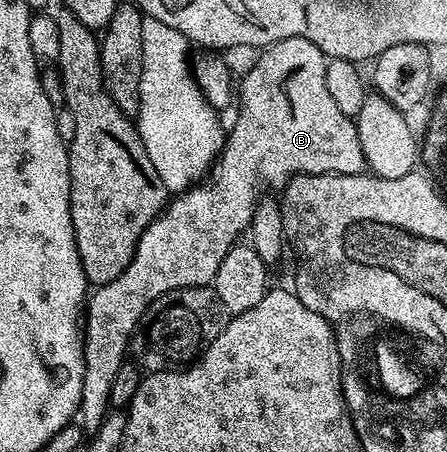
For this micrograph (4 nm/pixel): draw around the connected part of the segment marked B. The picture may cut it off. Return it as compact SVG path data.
M285 38L278 40L275 44L268 44L266 48L258 53L259 56L255 60L255 65L248 70L243 76L243 81L237 84L237 104L239 100L239 113L235 116L235 125L229 128L226 133L223 148L219 151L219 155L215 158L215 163L209 169L209 175L202 182L196 182L191 185L185 192L178 193L164 208L161 215L141 234L141 238L135 247L129 266L125 266L125 270L121 270L121 274L117 274L117 278L113 278L113 282L98 285L88 295L85 305L85 319L82 321L83 329L83 377L81 378L81 402L79 403L79 411L77 413L78 423L83 423L84 433L90 434L96 432L101 426L101 422L106 418L111 406L110 391L113 387L113 378L117 375L117 370L121 369L124 361L128 359L129 349L133 343L131 335L137 332L139 328L139 320L145 314L146 308L154 299L161 297L161 294L167 294L178 288L185 287L205 287L214 281L217 270L221 266L221 262L225 258L225 254L229 254L229 250L234 248L239 236L248 231L251 227L251 210L255 207L259 184L268 184L269 187L275 188L271 190L282 189L295 176L312 176L313 174L338 174L339 176L357 176L360 175L368 167L365 157L363 157L361 144L358 142L357 126L352 117L341 114L341 110L333 102L333 97L329 94L329 90L325 90L325 70L327 69L328 59L324 54L305 38Z

